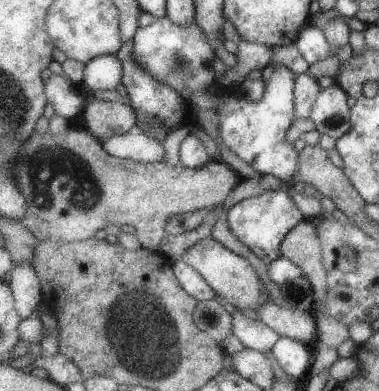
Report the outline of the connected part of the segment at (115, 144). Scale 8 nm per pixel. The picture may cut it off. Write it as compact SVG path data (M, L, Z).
M135 129L115 135L101 143L107 154L120 159L154 163L161 161L164 156L162 144L157 139L145 136Z

